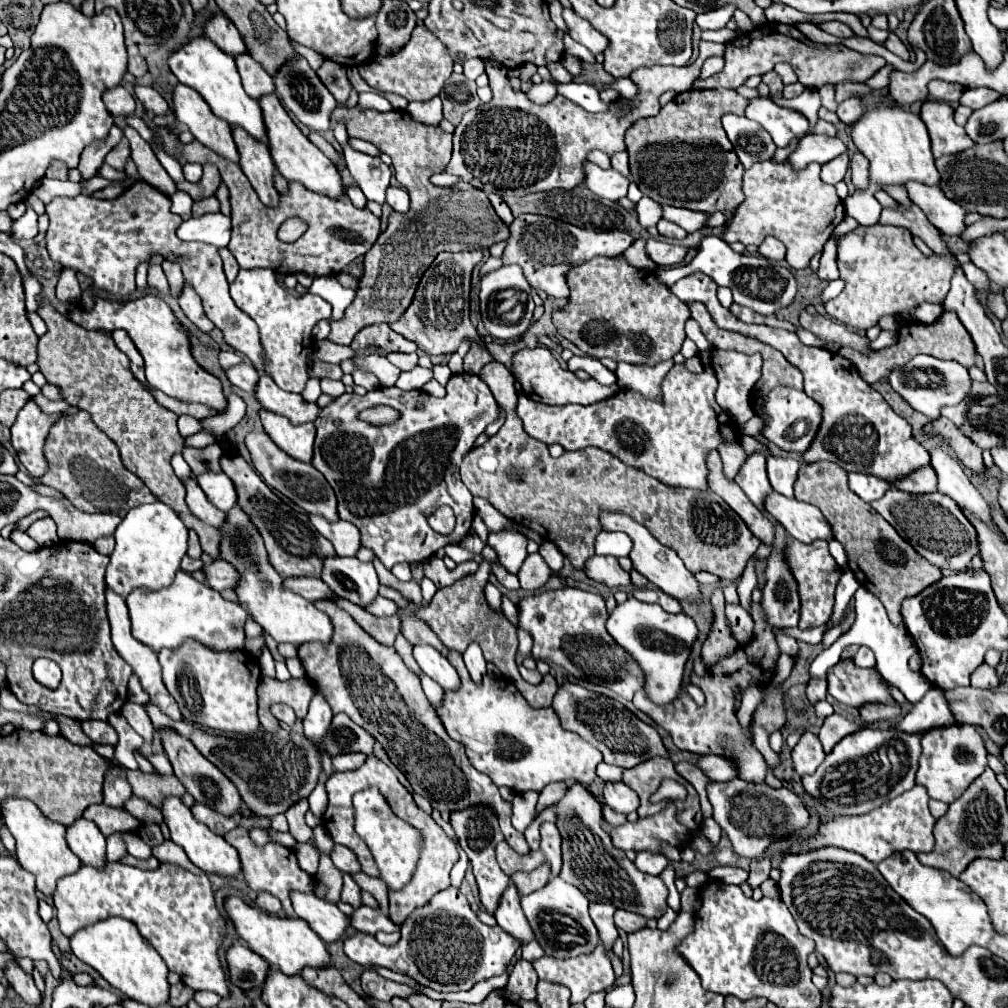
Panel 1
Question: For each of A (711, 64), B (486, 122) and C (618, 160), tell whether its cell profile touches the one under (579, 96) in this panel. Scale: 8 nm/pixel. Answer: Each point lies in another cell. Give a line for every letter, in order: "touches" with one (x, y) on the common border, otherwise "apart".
A: apart
B: touches (583, 107)
C: apart

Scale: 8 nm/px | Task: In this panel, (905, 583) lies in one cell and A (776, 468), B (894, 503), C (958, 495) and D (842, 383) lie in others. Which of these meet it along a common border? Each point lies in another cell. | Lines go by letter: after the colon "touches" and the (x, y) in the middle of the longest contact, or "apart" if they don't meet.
A: touches (795, 479)
B: touches (903, 537)
C: apart
D: touches (828, 461)

